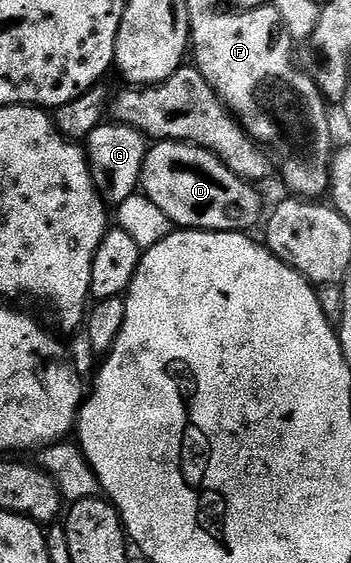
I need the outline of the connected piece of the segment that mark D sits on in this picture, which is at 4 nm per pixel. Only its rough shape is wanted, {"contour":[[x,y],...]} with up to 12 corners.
{"contour":[[157,140],[143,195],[180,230],[251,233],[249,181],[210,150]]}

